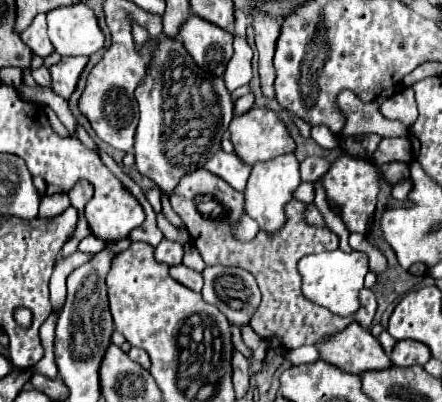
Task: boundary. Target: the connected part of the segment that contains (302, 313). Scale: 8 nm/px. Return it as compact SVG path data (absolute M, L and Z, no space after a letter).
M199 168L191 174L185 174L179 184L175 186L173 194L169 196L171 208L179 214L183 224L187 226L193 246L199 250L207 266L221 264L221 266L239 266L249 270L263 294L263 304L259 304L257 312L251 318L251 328L261 336L277 336L287 350L299 348L305 344L315 344L323 336L331 336L335 332L341 332L347 324L357 320L363 328L369 328L373 316L375 316L375 296L369 288L365 292L359 292L359 310L351 316L337 316L331 310L311 302L303 296L301 290L301 274L297 270L297 262L307 254L319 254L327 250L339 248L339 236L331 232L325 226L313 226L307 224L305 212L307 204L299 200L291 200L285 206L285 214L289 216L289 222L285 222L285 228L277 232L277 236L267 236L265 232L259 232L255 240L251 242L235 242L235 238L229 232L229 226L239 220L243 214L243 194L233 190L225 180L219 176Z

